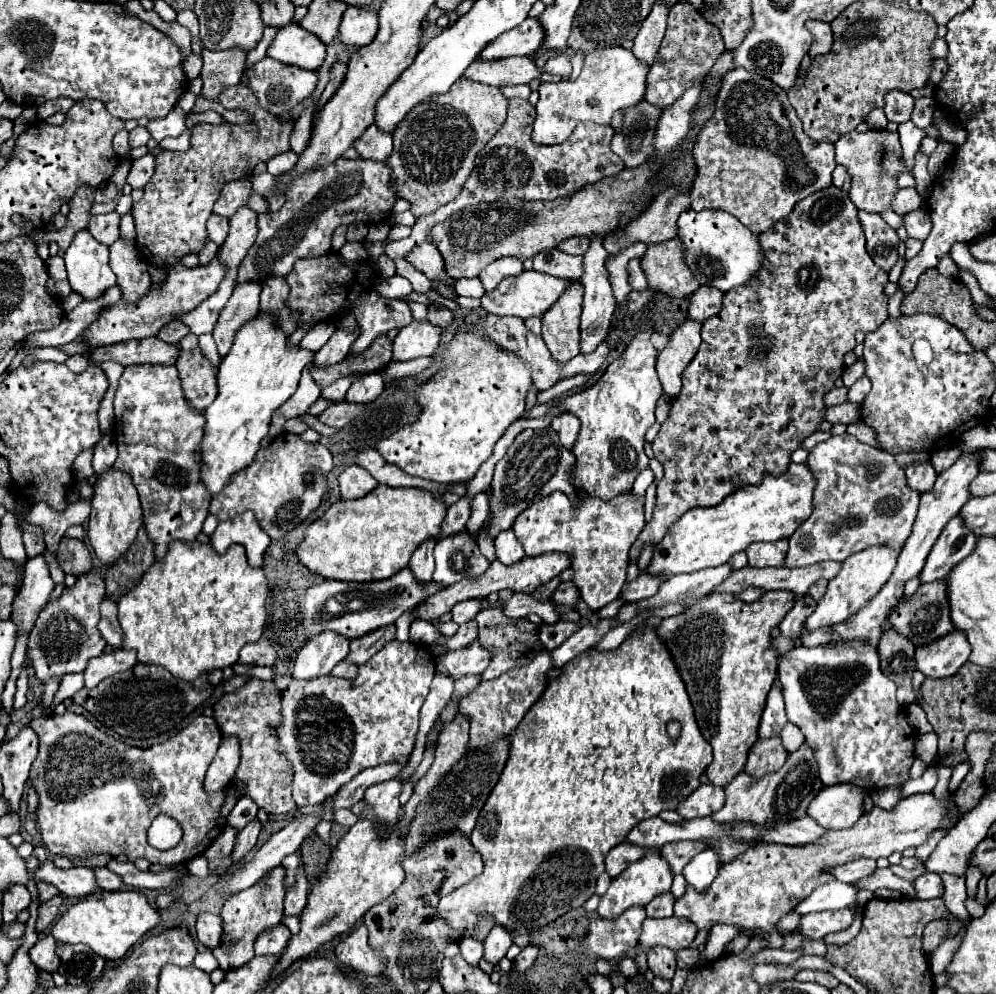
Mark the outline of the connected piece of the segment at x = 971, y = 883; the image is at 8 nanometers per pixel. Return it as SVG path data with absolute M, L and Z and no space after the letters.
M968 870L966 872L966 886L968 886L968 898L974 898L974 894L976 894L976 888L978 888L978 882L980 882L980 872L978 870Z

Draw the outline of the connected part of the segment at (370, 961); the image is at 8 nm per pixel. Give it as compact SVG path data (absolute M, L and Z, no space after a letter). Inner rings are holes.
M358 926L348 938L344 938L338 948L336 956L340 962L350 966L352 970L360 970L366 976L382 974L384 972L384 958L376 954L368 944L368 930L366 926Z

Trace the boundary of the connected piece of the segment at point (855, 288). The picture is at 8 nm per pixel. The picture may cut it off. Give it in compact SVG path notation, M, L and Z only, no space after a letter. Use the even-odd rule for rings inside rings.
M828 186L808 198L804 198L804 202L800 202L800 206L796 206L796 210L792 210L792 214L788 214L788 218L782 218L780 222L776 222L776 226L772 226L772 230L764 232L758 236L758 242L764 250L764 262L760 272L756 272L744 286L738 286L736 290L728 290L728 294L724 294L724 302L722 302L722 310L720 314L708 318L702 324L702 344L698 354L694 356L694 360L688 364L688 368L682 374L682 392L672 400L672 408L668 414L668 420L662 424L656 440L652 442L652 450L654 450L654 458L662 464L664 468L664 476L658 482L658 490L656 490L656 506L654 506L654 516L652 520L644 526L644 530L640 532L640 536L636 538L636 542L630 548L630 562L636 564L640 552L644 550L644 546L658 546L658 542L662 542L664 534L670 530L670 526L688 510L698 508L698 506L716 506L718 502L722 502L728 494L748 486L748 484L758 484L762 480L764 472L770 474L782 474L788 464L790 464L790 454L800 446L800 442L810 436L812 432L816 432L818 424L822 422L824 416L824 394L834 388L834 380L844 372L844 354L854 350L860 342L864 342L864 336L872 330L876 330L880 324L886 322L888 318L888 296L884 294L884 286L888 282L888 274L878 268L872 258L866 252L866 240L864 240L864 232L862 226L858 222L856 216L858 208L854 206L854 202L850 200L848 192L836 188L836 186Z

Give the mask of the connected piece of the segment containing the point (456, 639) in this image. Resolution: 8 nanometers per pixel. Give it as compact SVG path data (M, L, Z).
M468 620L466 624L462 624L462 626L458 628L456 636L452 636L452 638L442 636L440 644L446 646L448 650L458 650L458 648L468 646L468 644L476 638L476 634L478 634L478 624L476 624L476 620Z

